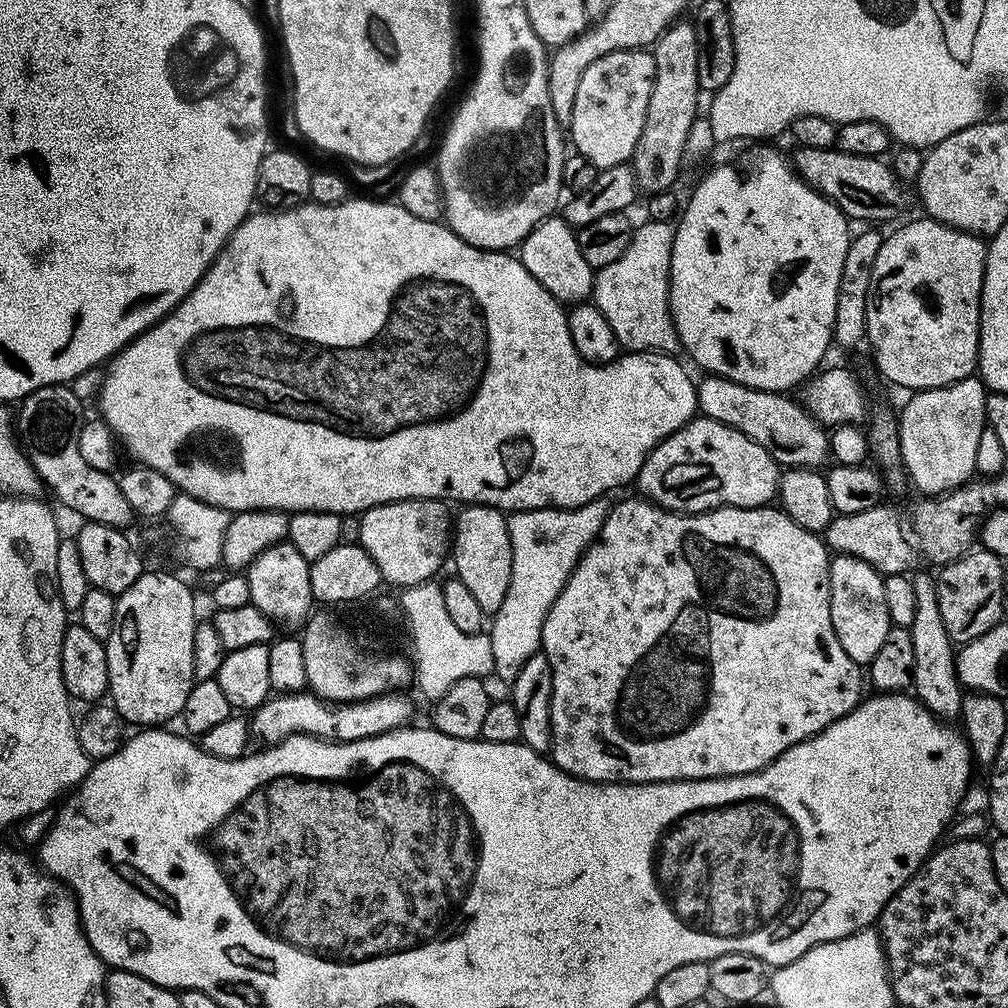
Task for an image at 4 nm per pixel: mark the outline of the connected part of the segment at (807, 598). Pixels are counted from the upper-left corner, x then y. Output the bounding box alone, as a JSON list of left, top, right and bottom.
[542,498,861,784]

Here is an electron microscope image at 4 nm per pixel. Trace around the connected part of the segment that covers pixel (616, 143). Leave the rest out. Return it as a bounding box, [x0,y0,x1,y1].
[570,48,655,169]

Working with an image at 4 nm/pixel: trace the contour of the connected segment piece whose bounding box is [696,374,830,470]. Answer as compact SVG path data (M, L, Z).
M708 374L703 378L704 381L696 384L696 403L707 419L728 424L746 434L777 457L781 465L809 464L812 467L809 469L816 470L824 459L829 459L829 437L825 429L803 407L800 409L794 401L787 400L787 395L759 392L723 376Z

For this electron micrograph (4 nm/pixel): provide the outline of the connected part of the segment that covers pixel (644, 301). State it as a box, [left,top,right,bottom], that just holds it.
[591,220,680,354]

